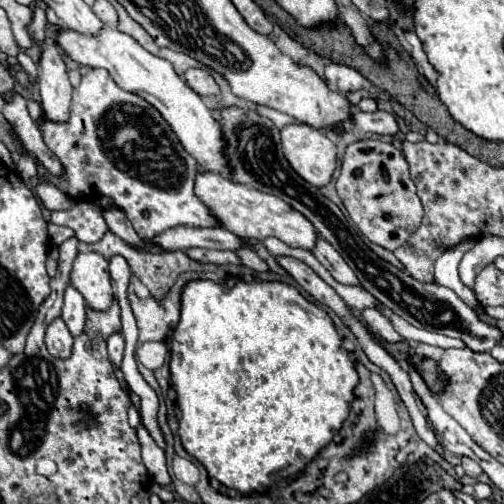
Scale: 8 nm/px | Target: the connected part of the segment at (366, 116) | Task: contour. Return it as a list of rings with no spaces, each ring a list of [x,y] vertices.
[[[355,109],[353,125],[357,125],[361,131],[369,131],[369,133],[377,133],[377,135],[395,135],[399,131],[399,125],[397,125],[393,113],[387,113],[387,111],[363,113],[363,111]]]

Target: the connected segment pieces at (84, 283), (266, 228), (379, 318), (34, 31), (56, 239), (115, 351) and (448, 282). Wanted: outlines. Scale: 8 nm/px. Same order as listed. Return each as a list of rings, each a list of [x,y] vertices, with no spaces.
[[[95,251],[79,253],[73,261],[71,285],[85,297],[87,305],[105,311],[113,303],[113,289],[109,283],[109,267],[103,255]]]
[[[209,171],[197,175],[195,195],[217,215],[221,225],[227,231],[233,231],[237,237],[253,237],[259,241],[263,241],[265,237],[277,237],[291,247],[313,249],[313,243],[317,239],[315,227],[299,211],[293,211],[293,207],[289,207],[283,199],[277,199],[275,195],[257,191],[249,185],[235,183],[229,177]]]
[[[369,309],[369,311],[363,311],[361,317],[363,317],[363,321],[369,325],[369,329],[371,329],[375,335],[379,335],[383,341],[387,341],[387,343],[401,341],[401,335],[397,335],[397,331],[393,329],[393,325],[391,325],[379,311]]]
[[[32,4],[32,7],[34,8],[34,18],[32,22],[26,26],[26,29],[33,36],[33,39],[37,39],[37,43],[43,43],[47,23],[46,14],[45,11],[36,4]]]
[[[49,223],[49,237],[51,237],[51,241],[55,243],[55,245],[61,245],[65,239],[69,239],[69,237],[73,237],[75,233],[69,229],[69,227],[59,227],[59,225],[55,225],[55,223]]]
[[[117,333],[117,335],[111,335],[107,339],[107,351],[109,351],[109,361],[115,365],[115,367],[121,367],[121,359],[123,359],[123,349],[125,349],[125,343],[123,343],[123,337]]]
[[[465,237],[461,243],[457,243],[455,247],[447,249],[437,261],[435,261],[435,283],[453,289],[461,299],[465,299],[465,303],[469,303],[477,313],[483,313],[481,307],[477,307],[477,299],[473,289],[469,289],[467,285],[463,285],[463,281],[459,279],[459,261],[461,257],[477,243],[475,237]]]

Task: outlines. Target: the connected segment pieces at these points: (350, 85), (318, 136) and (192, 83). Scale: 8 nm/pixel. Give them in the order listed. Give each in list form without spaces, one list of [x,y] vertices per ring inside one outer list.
[[[327,63],[325,65],[325,81],[333,91],[341,93],[351,93],[363,87],[363,75],[347,65],[337,65],[337,63]]]
[[[289,123],[281,129],[283,155],[289,165],[311,185],[325,187],[337,167],[337,147],[317,129]]]
[[[189,69],[185,73],[185,81],[199,95],[217,95],[219,93],[219,85],[211,77],[211,73],[205,69]]]

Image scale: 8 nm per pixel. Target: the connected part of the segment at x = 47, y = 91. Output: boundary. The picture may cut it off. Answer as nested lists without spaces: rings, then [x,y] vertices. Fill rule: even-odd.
[[[53,37],[45,39],[39,67],[43,119],[53,123],[67,123],[73,87],[67,79],[67,67],[61,59],[61,49],[55,45]]]

